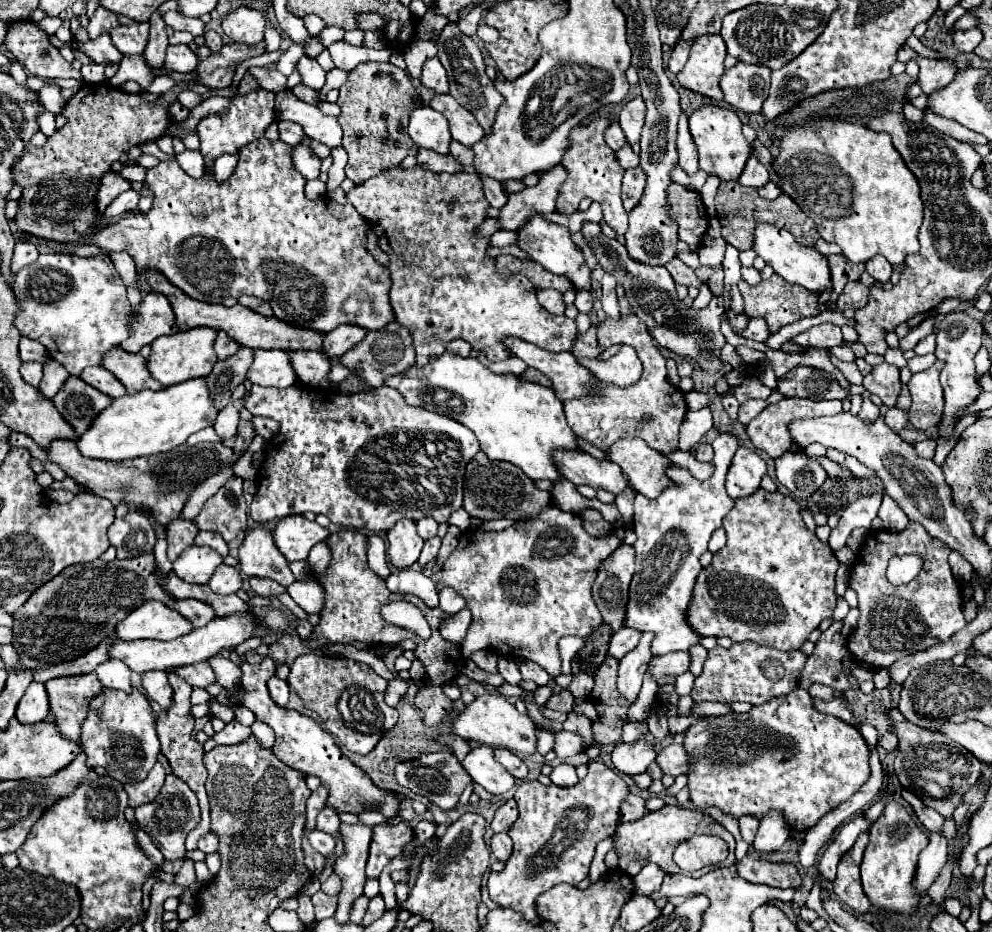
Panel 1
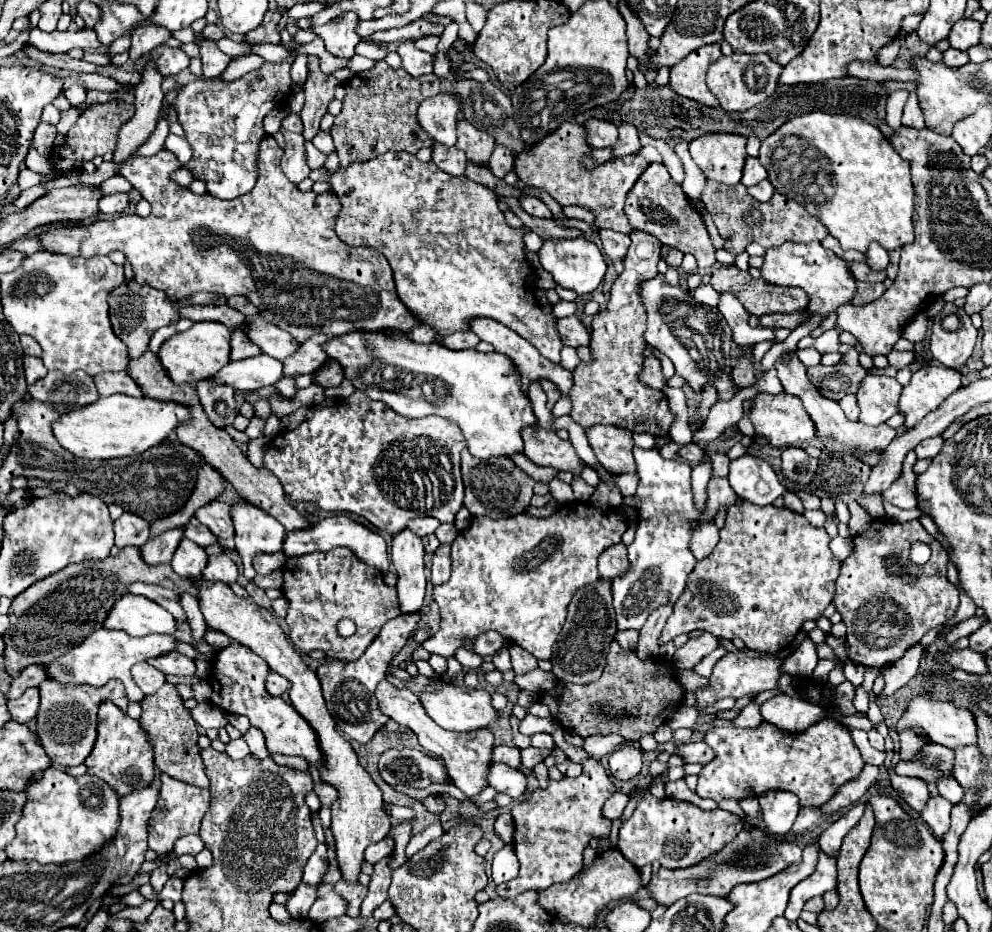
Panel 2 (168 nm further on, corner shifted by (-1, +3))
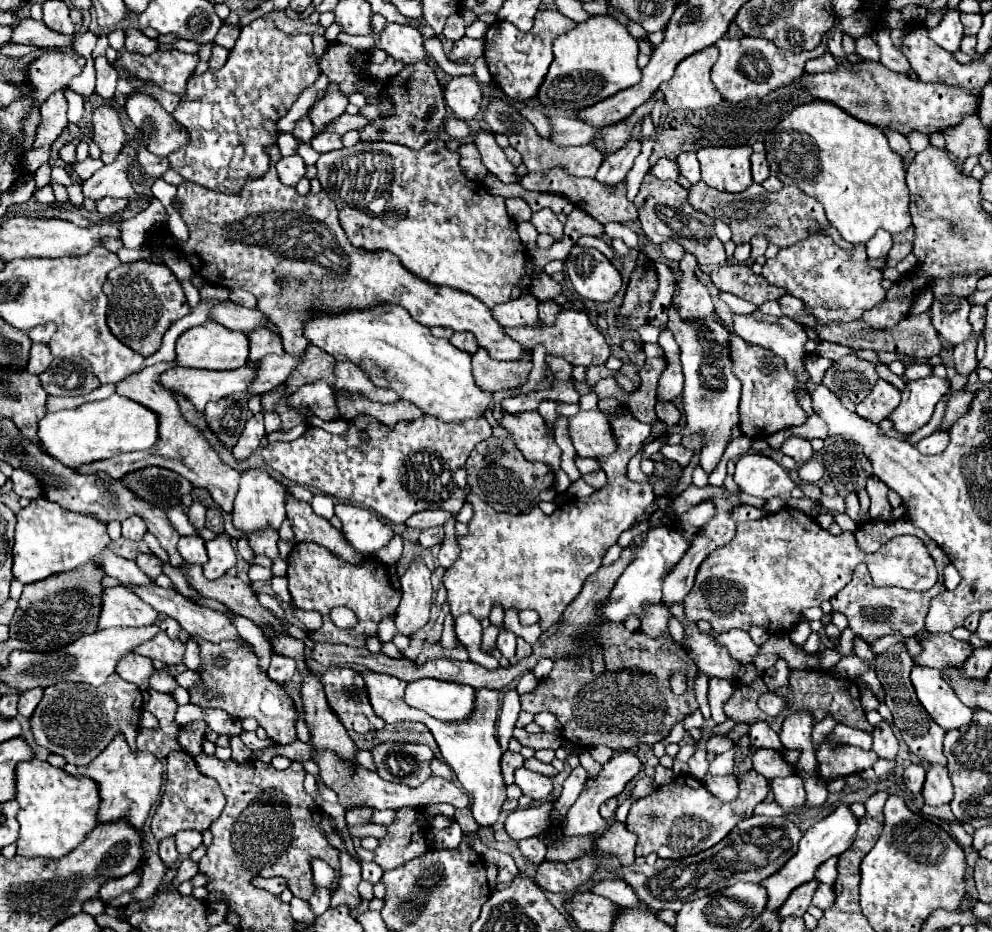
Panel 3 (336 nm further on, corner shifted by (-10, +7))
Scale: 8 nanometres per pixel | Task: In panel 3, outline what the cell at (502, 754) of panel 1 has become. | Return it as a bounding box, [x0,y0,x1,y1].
[501,750,523,784]

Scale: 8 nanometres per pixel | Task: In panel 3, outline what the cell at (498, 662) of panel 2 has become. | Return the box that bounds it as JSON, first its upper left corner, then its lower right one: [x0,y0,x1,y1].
[497,630,517,658]

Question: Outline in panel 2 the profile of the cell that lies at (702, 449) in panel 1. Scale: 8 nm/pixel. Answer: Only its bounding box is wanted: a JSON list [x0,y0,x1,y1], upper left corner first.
[678,444,706,464]

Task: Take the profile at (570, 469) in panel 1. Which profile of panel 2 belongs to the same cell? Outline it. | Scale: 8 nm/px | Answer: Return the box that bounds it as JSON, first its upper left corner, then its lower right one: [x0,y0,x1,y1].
[522,428,584,476]

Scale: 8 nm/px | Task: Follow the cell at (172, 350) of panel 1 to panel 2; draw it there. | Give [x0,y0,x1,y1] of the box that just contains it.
[158,322,230,384]

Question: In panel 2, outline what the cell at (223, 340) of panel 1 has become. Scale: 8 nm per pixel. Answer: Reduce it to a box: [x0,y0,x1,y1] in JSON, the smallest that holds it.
[230,330,262,360]

